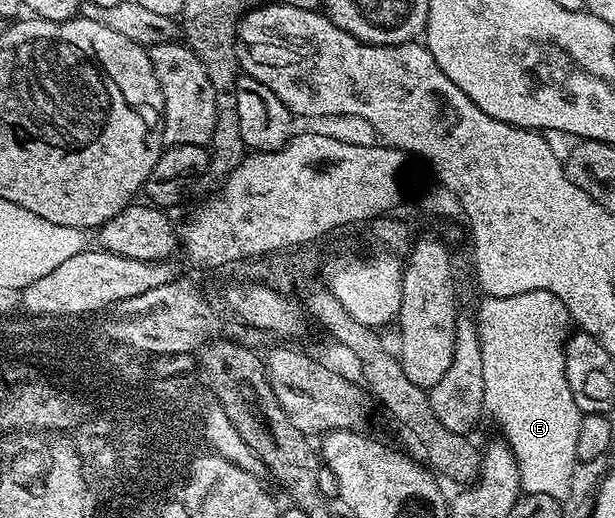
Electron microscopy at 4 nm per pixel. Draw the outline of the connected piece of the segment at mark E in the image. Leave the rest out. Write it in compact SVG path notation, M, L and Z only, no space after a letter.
M544 290L521 292L517 296L501 296L500 298L484 297L482 301L483 303L479 306L479 314L476 313L474 319L481 340L481 372L485 372L484 411L495 417L495 422L499 425L500 432L503 433L500 434L502 441L507 443L517 460L517 468L521 472L521 484L523 485L522 493L553 496L560 500L566 499L566 494L571 490L571 473L574 472L575 465L577 465L577 432L581 417L577 408L577 400L573 400L573 396L567 393L569 380L565 380L565 352L563 348L573 326L571 314L565 308L565 304L561 304L561 300L557 300L557 296L553 296L553 292L545 292Z

